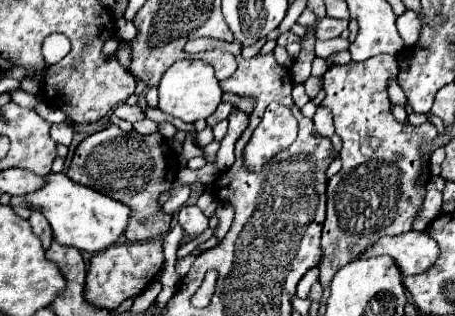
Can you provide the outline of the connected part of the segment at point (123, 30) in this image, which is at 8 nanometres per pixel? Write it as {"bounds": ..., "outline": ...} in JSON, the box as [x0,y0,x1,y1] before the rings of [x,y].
{"bounds":[115,17,137,41],"outline":[[[123,17],[116,21],[115,32],[120,40],[130,41],[137,35],[137,29],[132,21],[126,21]]]}

